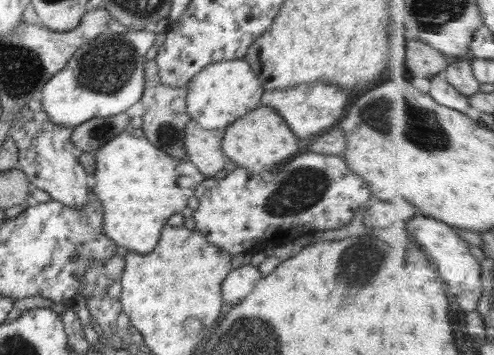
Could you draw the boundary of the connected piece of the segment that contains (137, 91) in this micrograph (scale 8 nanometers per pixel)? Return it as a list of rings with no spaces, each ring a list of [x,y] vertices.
[[[107,31],[86,44],[70,57],[66,68],[55,73],[40,93],[43,110],[55,125],[74,127],[95,117],[113,117],[126,113],[139,102],[144,91],[144,70],[147,51],[157,31]]]

